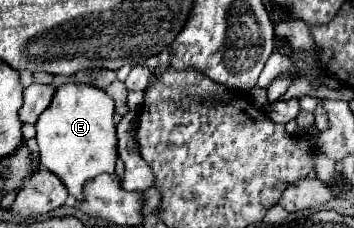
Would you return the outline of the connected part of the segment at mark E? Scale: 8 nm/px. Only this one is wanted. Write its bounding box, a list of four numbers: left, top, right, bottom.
[36,84,116,200]

